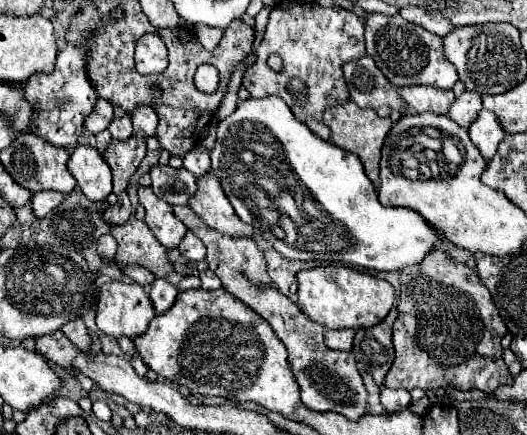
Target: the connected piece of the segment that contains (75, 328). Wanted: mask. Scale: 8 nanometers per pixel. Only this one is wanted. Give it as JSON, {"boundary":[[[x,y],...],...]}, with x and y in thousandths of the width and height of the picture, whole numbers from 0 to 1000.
{"boundary":[[[146,733],[146,743],[127,743],[120,756],[116,756],[142,793],[150,807],[161,807],[169,811],[173,807],[173,793],[176,793],[176,779],[169,770],[169,756],[161,752],[161,743],[154,733]]]}

